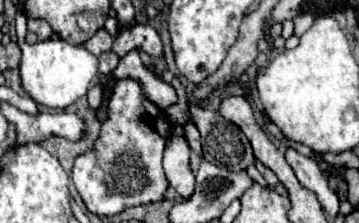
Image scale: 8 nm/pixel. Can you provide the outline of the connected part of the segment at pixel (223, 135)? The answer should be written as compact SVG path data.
M188 103L192 121L200 131L204 159L228 171L244 171L256 159L246 135L220 113Z

